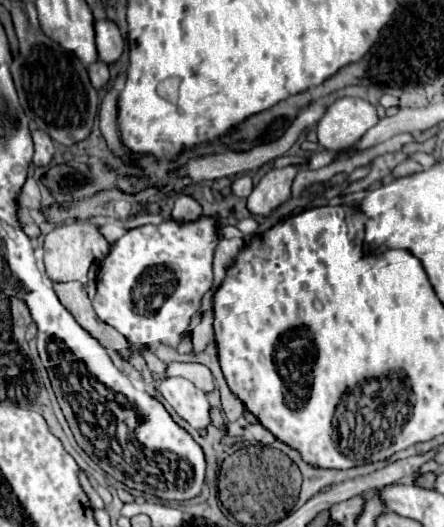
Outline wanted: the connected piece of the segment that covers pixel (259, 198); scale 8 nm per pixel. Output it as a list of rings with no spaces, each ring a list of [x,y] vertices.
[[[288,165],[284,169],[270,169],[260,183],[248,195],[248,211],[252,215],[270,215],[278,205],[290,199],[290,187],[298,173],[296,165]]]

